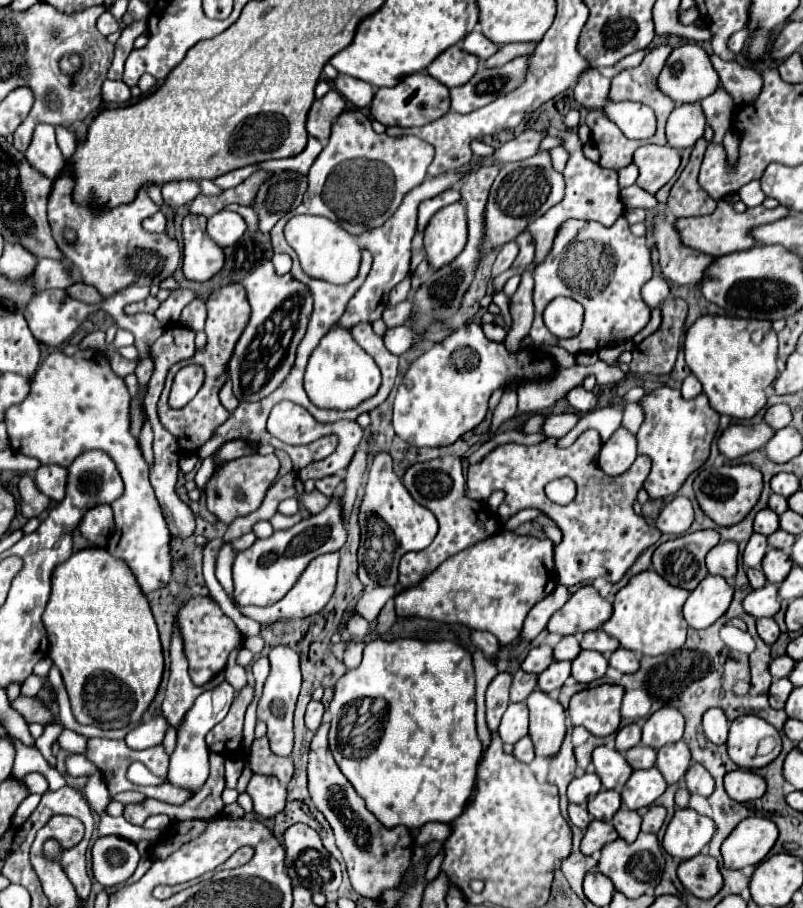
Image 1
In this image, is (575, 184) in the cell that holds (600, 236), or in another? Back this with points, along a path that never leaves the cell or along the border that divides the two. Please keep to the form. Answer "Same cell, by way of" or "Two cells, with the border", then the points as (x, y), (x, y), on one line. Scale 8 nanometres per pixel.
Two cells, with the border (538, 264), (550, 252), (557, 230), (566, 221), (597, 221), (602, 225), (610, 226), (623, 216)

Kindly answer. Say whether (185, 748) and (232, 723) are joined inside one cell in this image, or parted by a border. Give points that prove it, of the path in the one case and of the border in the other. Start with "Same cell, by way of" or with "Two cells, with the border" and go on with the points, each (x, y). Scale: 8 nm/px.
Two cells, with the border (209, 753), (205, 742), (206, 735), (210, 732), (210, 729), (214, 728), (214, 725), (217, 725), (226, 717), (235, 697)

